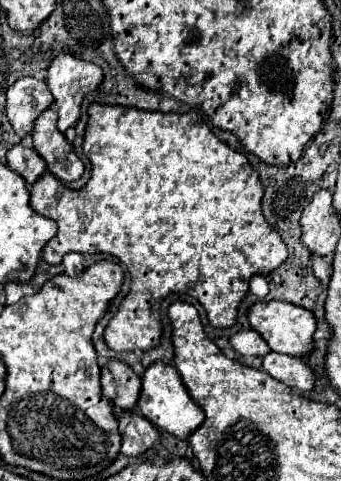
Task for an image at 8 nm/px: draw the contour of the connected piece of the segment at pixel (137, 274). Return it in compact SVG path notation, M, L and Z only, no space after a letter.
M91 104L89 106L89 124L87 124L87 132L85 132L85 154L91 160L93 168L91 168L91 178L89 182L83 186L83 190L69 190L65 188L53 174L43 174L43 178L39 178L39 182L35 182L35 186L30 189L30 205L35 208L35 212L43 214L45 218L51 218L59 224L59 232L57 236L43 248L43 260L47 264L61 264L63 256L69 252L81 252L81 254L111 254L115 258L119 258L131 272L131 296L123 300L121 308L117 310L115 318L109 322L107 330L105 330L105 342L109 348L117 350L117 352L129 352L129 350L151 350L159 344L161 332L163 332L163 324L161 324L161 314L159 308L165 296L169 294L189 294L193 298L197 298L203 308L207 310L209 322L215 328L231 328L237 322L237 310L241 300L247 296L249 292L249 278L255 274L271 274L275 268L279 268L283 262L289 260L289 250L285 246L285 242L281 240L281 236L267 224L263 212L261 212L261 198L263 198L263 184L259 182L257 172L251 168L249 160L229 148L225 142L221 142L211 128L203 122L197 120L193 116L193 112L187 114L163 114L163 112L147 112L147 110L137 110L137 108L125 108L125 106L103 106L103 104Z

